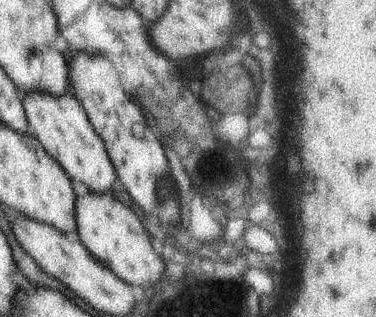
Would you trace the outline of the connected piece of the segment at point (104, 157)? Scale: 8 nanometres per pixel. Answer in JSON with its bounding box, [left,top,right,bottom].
[21,89,117,194]

